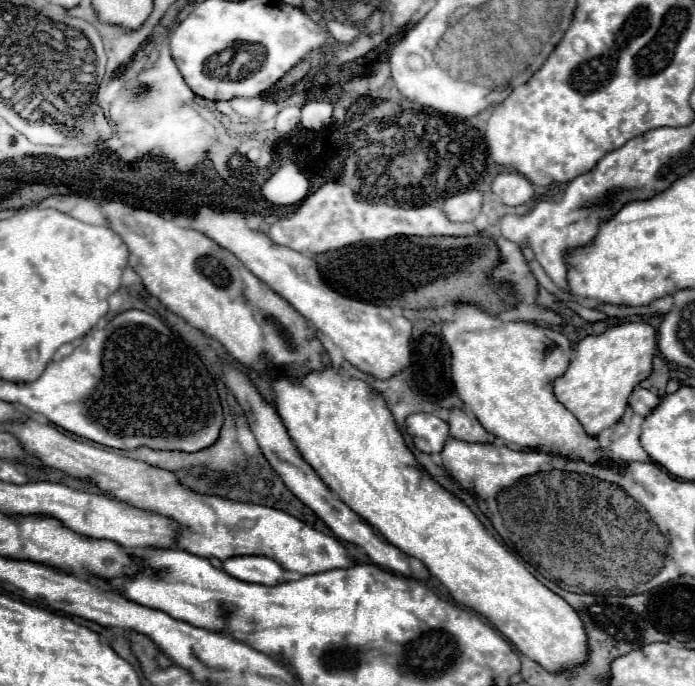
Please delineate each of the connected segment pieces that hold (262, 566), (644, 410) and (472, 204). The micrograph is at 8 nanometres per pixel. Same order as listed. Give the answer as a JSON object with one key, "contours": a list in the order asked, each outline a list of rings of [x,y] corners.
{"contours":[[[[236,556],[222,562],[222,568],[236,580],[276,586],[284,580],[284,568],[266,556]]],[[[636,386],[632,396],[630,396],[630,408],[640,414],[640,416],[648,416],[650,410],[660,402],[660,398],[656,394],[652,394],[650,390],[642,388],[642,386]]],[[[466,190],[450,196],[442,210],[450,222],[474,222],[482,206],[482,194],[476,190]]]]}

